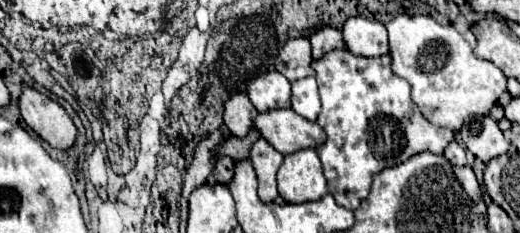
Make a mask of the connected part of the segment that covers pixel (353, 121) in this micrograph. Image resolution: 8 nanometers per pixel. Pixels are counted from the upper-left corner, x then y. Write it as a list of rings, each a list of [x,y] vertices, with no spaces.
[[[335,49],[329,51],[329,55],[325,55],[323,59],[313,61],[313,69],[317,73],[321,105],[323,105],[317,123],[327,133],[327,141],[317,149],[317,153],[323,163],[323,173],[327,177],[329,193],[337,199],[337,203],[349,207],[351,211],[355,211],[361,205],[361,201],[367,199],[371,189],[371,179],[375,173],[379,173],[385,167],[399,165],[421,151],[439,155],[455,137],[453,131],[445,127],[437,127],[421,115],[419,107],[411,99],[409,83],[391,71],[389,55],[361,57],[361,55],[353,55],[347,49]]]

